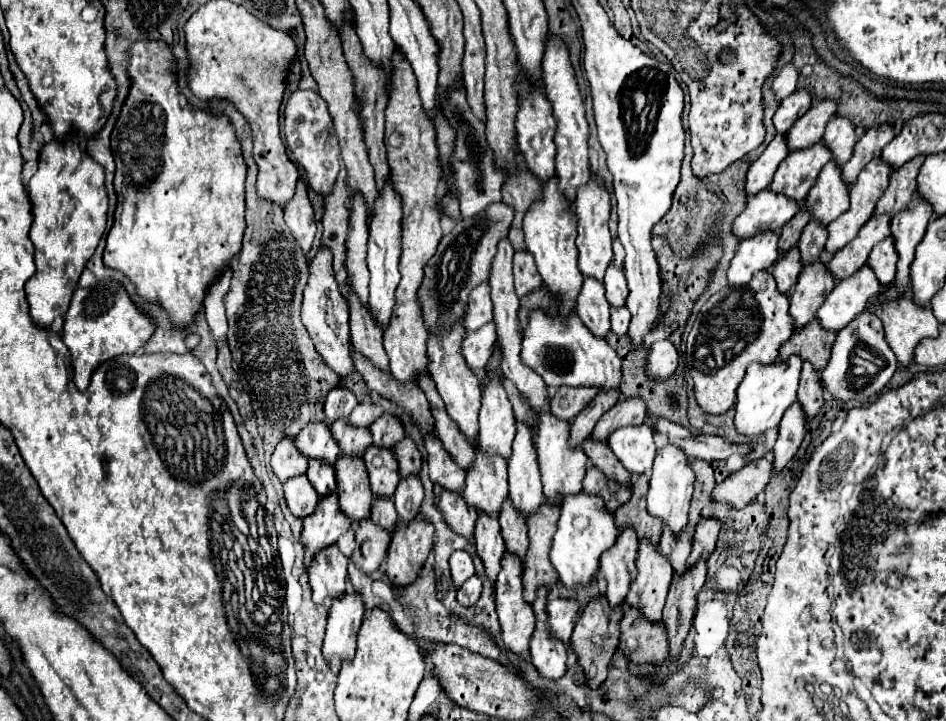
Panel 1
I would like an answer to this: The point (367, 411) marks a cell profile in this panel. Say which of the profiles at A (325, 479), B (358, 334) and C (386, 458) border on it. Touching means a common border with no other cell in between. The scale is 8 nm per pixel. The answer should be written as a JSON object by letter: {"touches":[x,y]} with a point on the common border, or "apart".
{"A":"apart","B":"apart","C":"apart"}

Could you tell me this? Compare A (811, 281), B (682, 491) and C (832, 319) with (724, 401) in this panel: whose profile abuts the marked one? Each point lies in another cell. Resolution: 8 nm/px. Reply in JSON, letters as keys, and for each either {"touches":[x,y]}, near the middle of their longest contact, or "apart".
{"A":{"touches":[789,313]},"B":"apart","C":"apart"}

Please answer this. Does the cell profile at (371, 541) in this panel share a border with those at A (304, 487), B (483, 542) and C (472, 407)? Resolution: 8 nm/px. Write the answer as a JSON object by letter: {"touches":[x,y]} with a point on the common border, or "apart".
{"A":"apart","B":"apart","C":"apart"}

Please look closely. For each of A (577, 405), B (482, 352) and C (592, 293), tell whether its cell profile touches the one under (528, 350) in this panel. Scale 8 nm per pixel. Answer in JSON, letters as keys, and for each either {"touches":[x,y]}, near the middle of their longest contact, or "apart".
{"A":{"touches":[579,386]},"B":"apart","C":{"touches":[587,327]}}

